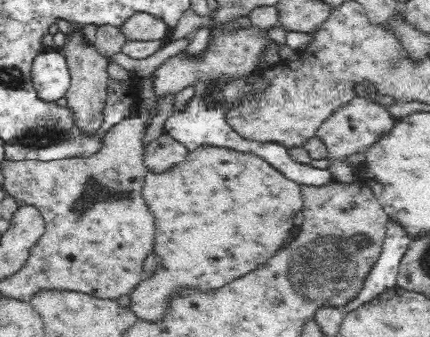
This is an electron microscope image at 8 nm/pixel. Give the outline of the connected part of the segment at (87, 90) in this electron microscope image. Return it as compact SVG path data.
M72 19L68 20L68 32L64 32L64 44L60 47L60 51L70 67L71 81L65 95L68 105L74 108L79 126L87 132L94 132L102 124L102 108L106 101L105 88L109 76L109 57L96 48L93 41L86 37L84 29Z

